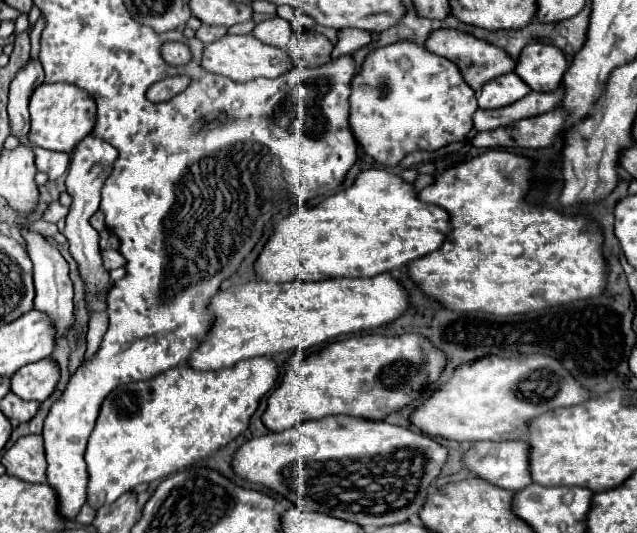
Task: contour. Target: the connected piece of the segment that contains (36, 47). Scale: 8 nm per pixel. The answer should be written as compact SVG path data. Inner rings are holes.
M41 16L37 20L34 29L32 29L30 33L30 43L31 43L30 57L32 59L38 58L40 51L40 37L44 27L45 27L45 19L43 18L43 16Z

